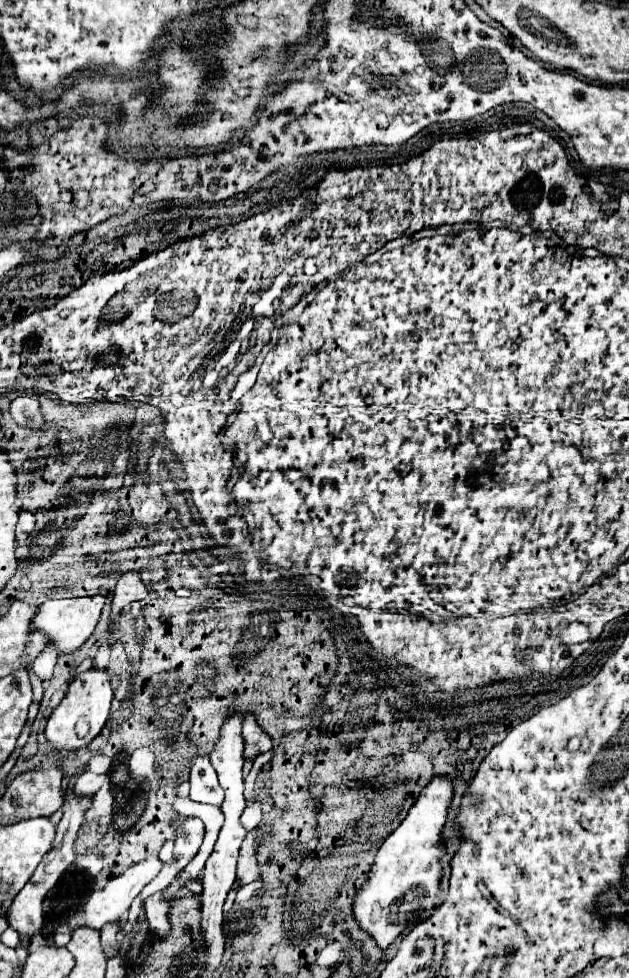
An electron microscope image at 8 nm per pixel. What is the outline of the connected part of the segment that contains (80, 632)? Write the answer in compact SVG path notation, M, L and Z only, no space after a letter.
M101 594L97 596L85 596L85 598L63 598L63 600L47 600L39 606L39 612L35 614L31 622L31 630L39 630L49 638L49 644L57 648L59 654L73 654L81 644L89 638L89 622L97 622L101 608L105 604L105 598Z

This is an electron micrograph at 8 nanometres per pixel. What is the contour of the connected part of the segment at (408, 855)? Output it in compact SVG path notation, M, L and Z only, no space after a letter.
M433 778L431 784L419 794L417 802L411 806L405 820L397 826L395 832L387 836L381 844L367 880L357 888L353 896L353 918L363 932L367 932L381 950L387 946L411 924L415 924L423 910L435 906L441 880L439 858L445 850L439 848L441 828L445 824L447 806L453 796L453 786L449 778Z

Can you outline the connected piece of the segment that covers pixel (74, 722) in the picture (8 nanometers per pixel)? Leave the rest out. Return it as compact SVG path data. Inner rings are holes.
M91 668L87 672L77 674L69 684L65 698L47 718L45 726L47 744L55 750L75 750L75 752L89 746L89 742L101 734L101 728L109 718L111 700L113 700L113 688L109 682L109 674L105 670Z

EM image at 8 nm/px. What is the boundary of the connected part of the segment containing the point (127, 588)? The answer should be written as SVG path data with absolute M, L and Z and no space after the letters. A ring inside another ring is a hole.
M133 572L125 574L115 586L113 602L111 602L111 614L117 616L127 604L131 604L135 600L143 600L145 596L147 596L147 590L145 590L143 582L139 580L139 576Z

